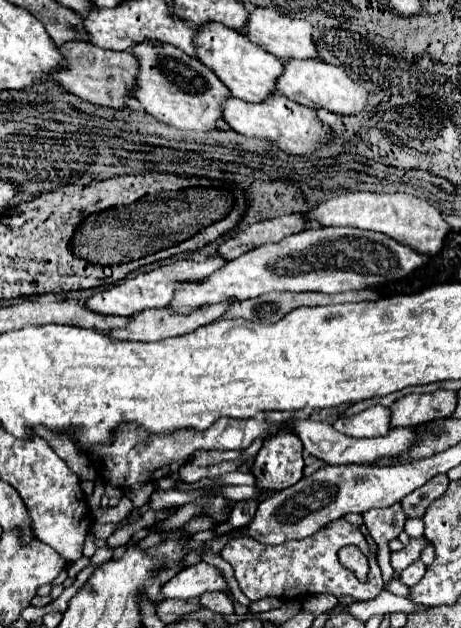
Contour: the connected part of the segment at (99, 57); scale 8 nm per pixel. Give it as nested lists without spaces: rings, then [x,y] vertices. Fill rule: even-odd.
[[[69,42],[59,50],[69,64],[67,70],[61,70],[57,74],[61,88],[97,106],[107,106],[115,110],[123,110],[129,106],[127,98],[131,98],[131,90],[137,84],[137,74],[139,74],[139,62],[135,60],[133,54],[103,50],[87,42]]]

